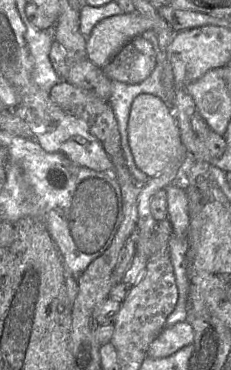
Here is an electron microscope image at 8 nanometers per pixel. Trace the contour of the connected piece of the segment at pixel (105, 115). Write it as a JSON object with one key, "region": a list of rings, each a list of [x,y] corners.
{"region":[[[61,81],[50,92],[51,100],[67,114],[82,120],[102,144],[113,168],[124,165],[120,135],[109,104],[90,91]]]}

